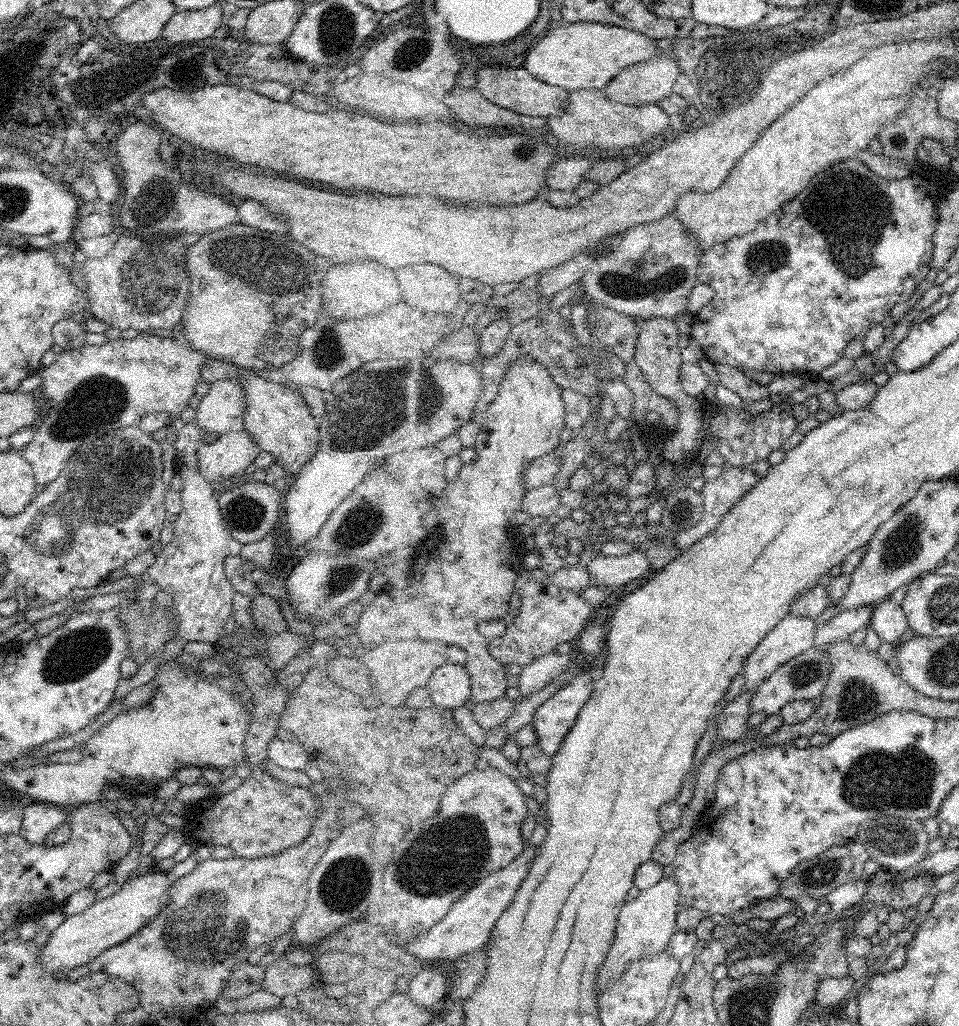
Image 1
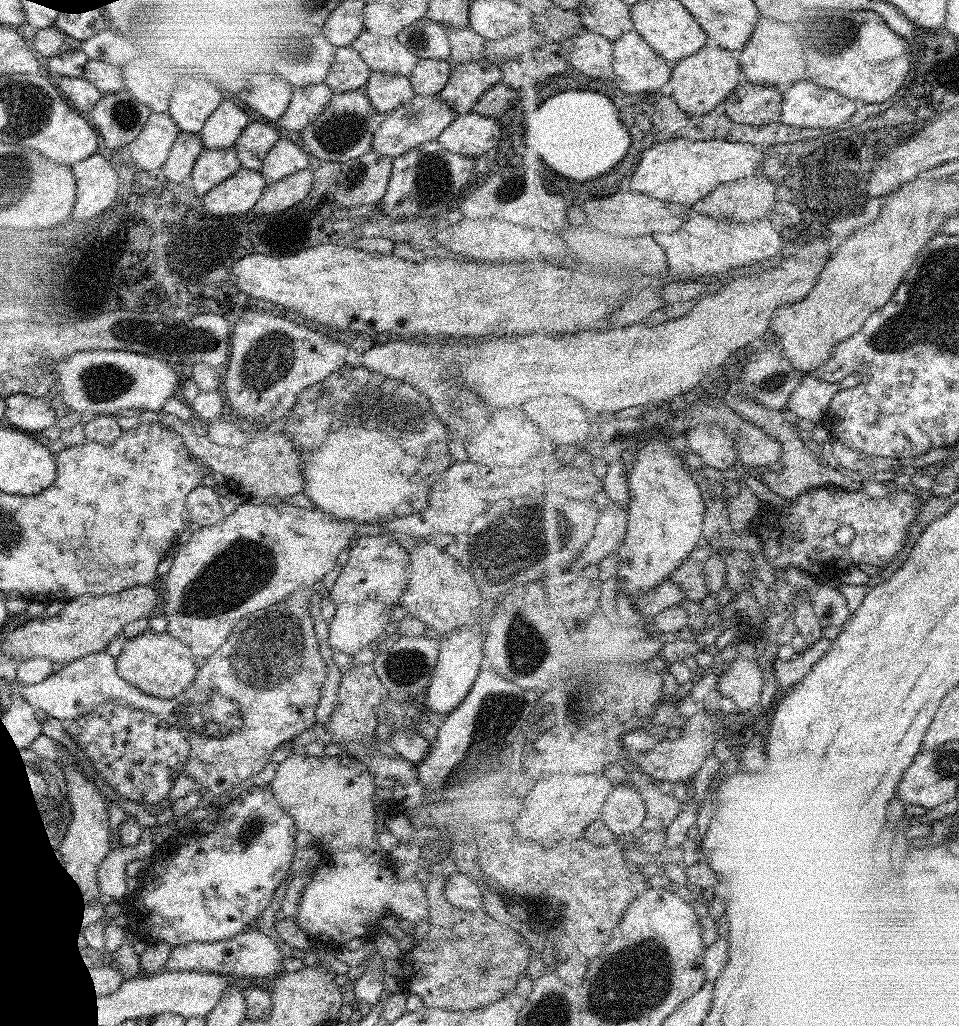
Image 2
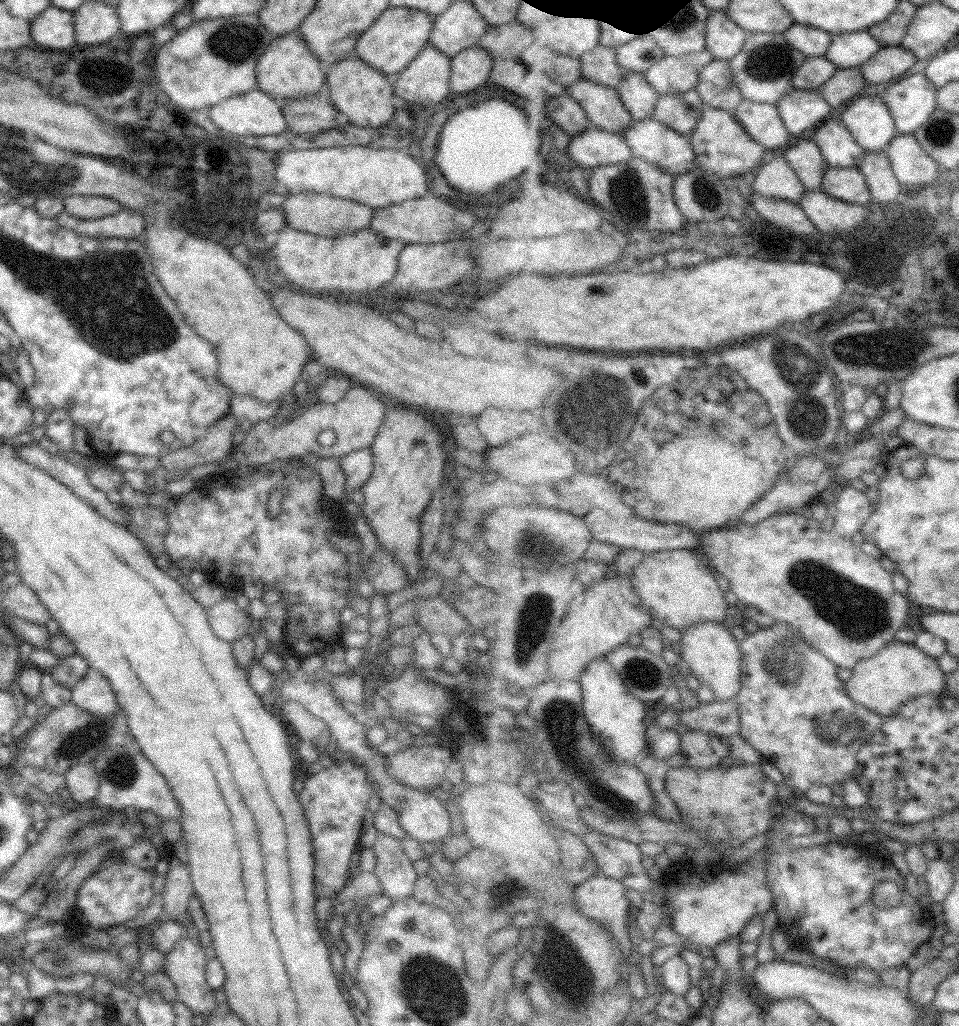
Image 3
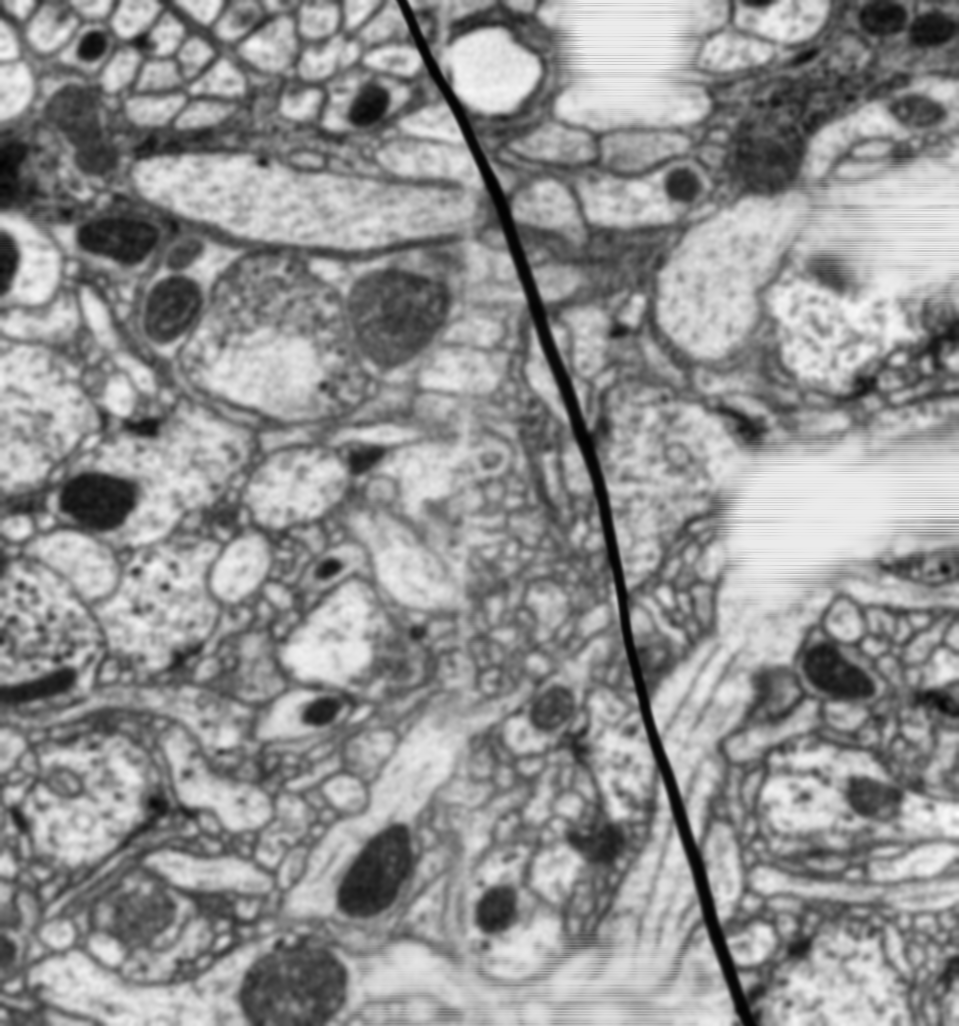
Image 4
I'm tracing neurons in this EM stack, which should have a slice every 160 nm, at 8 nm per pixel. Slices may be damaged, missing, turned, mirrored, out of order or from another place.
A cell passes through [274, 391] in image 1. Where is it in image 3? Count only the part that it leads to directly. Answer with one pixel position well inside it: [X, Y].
[606, 616]

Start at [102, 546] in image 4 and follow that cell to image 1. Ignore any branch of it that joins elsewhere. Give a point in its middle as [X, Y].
[4, 483]

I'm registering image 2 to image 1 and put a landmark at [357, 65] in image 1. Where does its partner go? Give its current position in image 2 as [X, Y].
[454, 205]

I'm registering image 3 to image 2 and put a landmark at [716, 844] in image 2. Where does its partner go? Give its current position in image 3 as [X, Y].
[336, 848]

